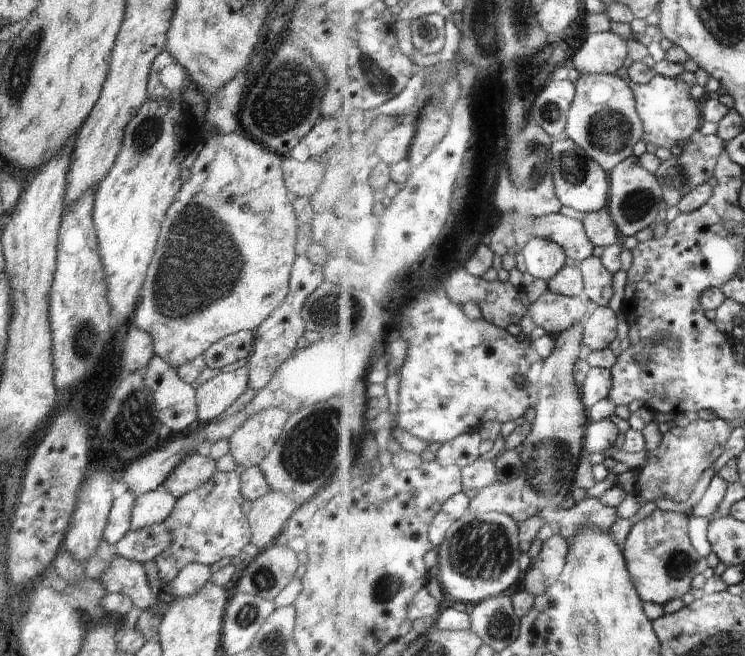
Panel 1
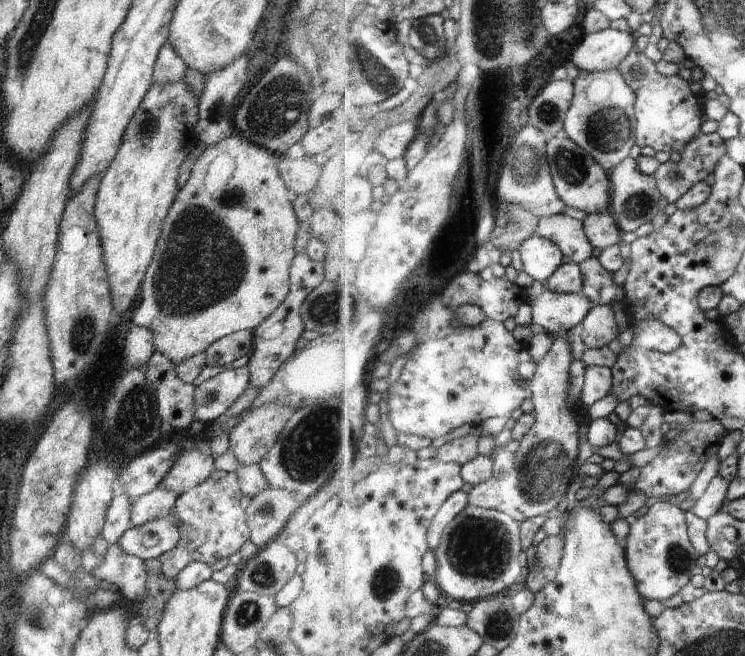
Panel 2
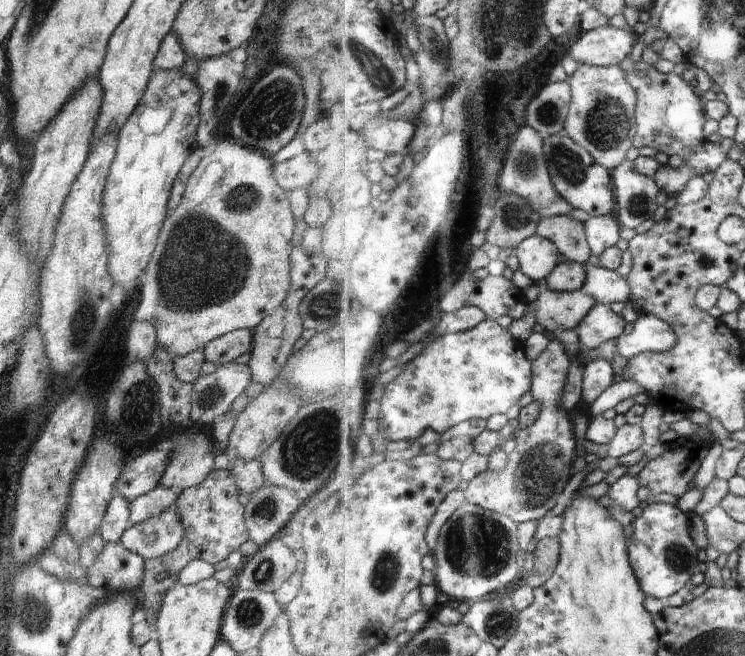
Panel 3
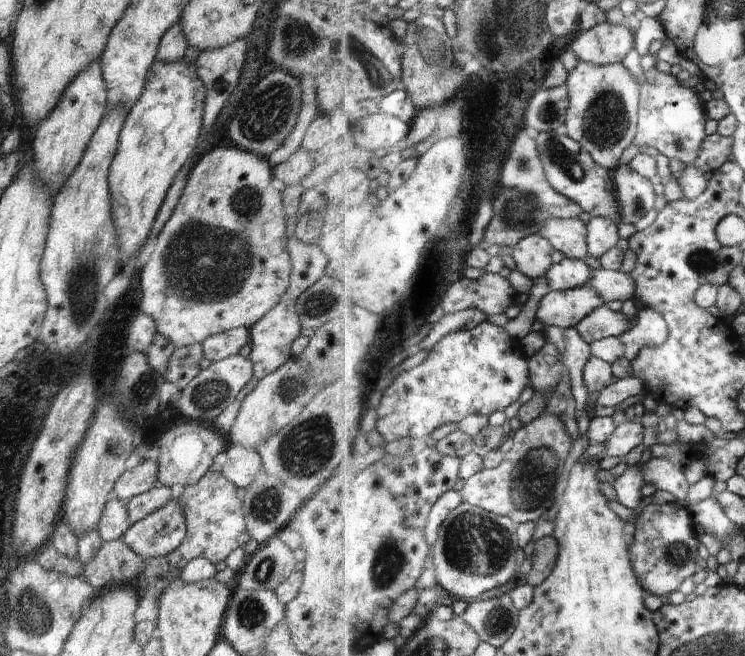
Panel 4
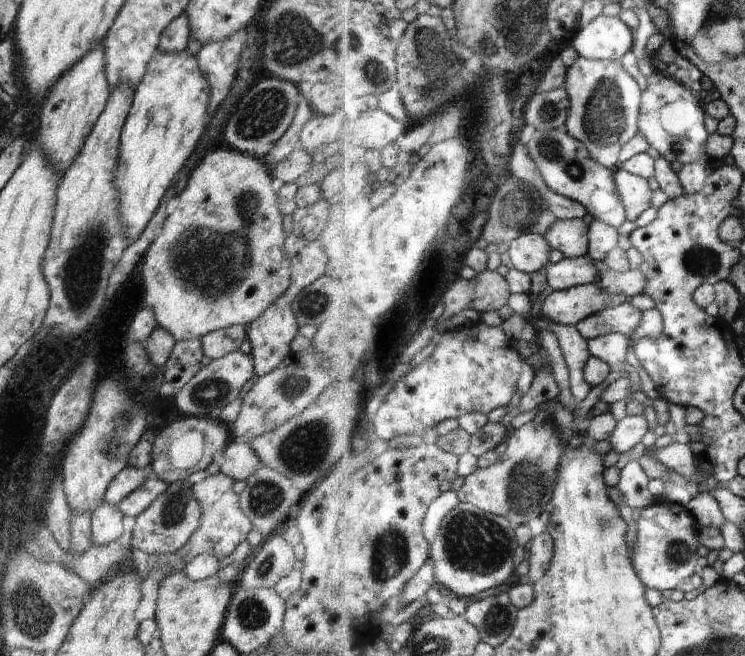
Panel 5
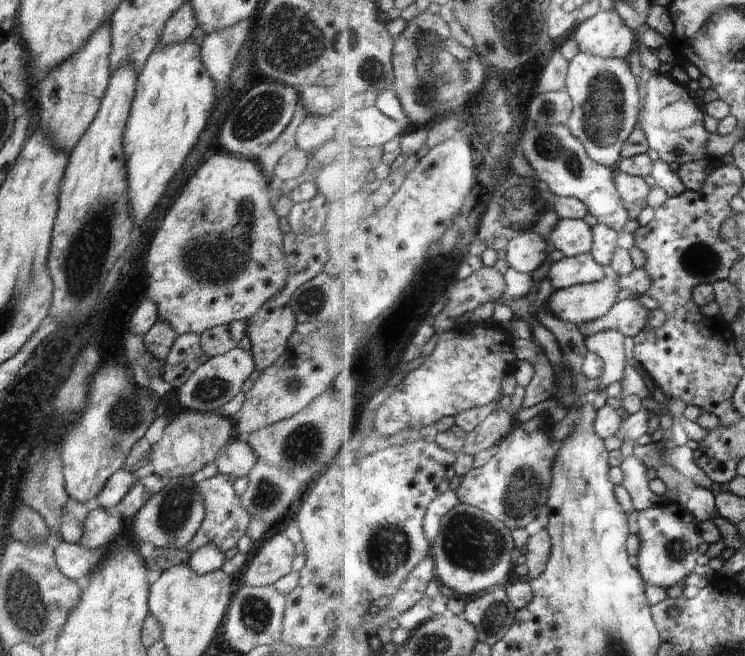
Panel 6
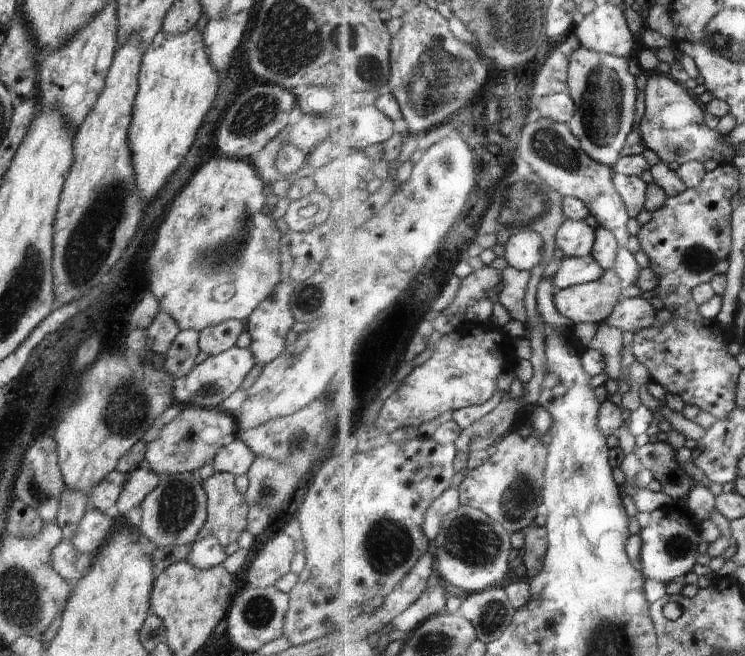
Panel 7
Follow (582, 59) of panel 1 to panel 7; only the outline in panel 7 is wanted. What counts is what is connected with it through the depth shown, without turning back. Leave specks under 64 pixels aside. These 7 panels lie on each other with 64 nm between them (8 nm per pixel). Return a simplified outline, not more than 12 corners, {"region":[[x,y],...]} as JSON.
{"region":[[600,6],[584,16],[584,46],[630,58],[638,48],[626,14]]}

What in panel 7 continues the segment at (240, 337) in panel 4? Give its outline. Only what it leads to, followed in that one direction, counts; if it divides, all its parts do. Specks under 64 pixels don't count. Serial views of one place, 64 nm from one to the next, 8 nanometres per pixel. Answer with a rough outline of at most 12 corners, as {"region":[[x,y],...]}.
{"region":[[243,321],[199,332],[199,350],[218,355],[236,345]]}

